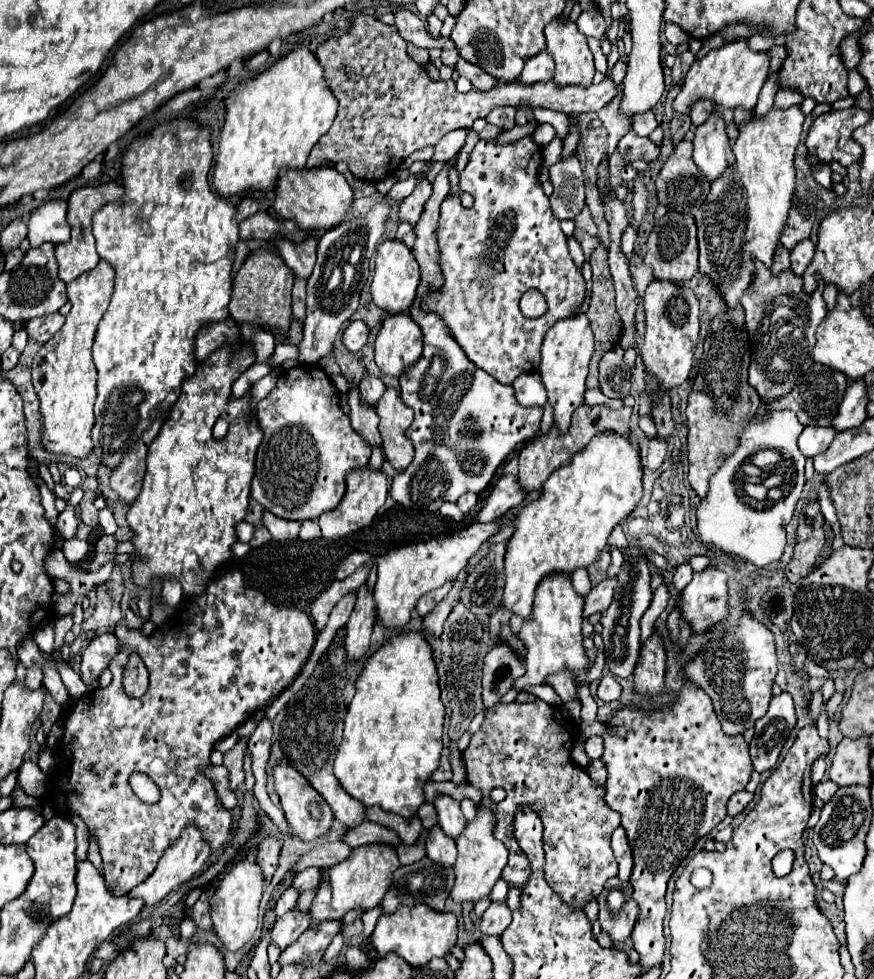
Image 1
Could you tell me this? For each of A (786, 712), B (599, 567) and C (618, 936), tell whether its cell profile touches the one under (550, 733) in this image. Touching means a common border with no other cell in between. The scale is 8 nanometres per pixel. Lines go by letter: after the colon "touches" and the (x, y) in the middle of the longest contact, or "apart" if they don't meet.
A: apart
B: apart
C: touches (604, 886)

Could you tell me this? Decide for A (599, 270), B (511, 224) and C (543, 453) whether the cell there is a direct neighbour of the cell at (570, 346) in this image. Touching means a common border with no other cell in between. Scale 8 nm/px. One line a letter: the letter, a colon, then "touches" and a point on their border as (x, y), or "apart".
A: touches (593, 349)
B: touches (545, 335)
C: touches (570, 421)

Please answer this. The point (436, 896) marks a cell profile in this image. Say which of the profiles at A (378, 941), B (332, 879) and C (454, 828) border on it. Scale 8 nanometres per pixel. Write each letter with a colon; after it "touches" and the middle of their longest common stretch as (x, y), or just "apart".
A: touches (413, 906)
B: touches (390, 884)
C: apart

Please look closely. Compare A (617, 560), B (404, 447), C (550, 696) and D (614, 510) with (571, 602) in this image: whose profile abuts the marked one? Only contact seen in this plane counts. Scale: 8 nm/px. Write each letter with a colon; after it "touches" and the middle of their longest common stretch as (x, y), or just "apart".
A: apart
B: apart
C: touches (533, 686)
D: touches (535, 592)

